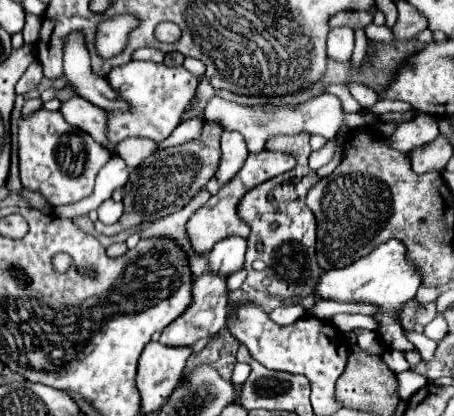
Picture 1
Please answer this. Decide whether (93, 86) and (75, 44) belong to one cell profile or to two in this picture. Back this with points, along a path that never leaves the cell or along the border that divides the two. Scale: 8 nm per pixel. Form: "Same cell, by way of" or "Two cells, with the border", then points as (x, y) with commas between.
Same cell, by way of (76, 67)

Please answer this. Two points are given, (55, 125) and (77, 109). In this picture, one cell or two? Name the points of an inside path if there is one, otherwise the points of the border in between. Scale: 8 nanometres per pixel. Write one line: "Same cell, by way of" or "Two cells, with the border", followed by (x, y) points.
Two cells, with the border (59, 111), (71, 126), (87, 132), (89, 136), (93, 137), (95, 142), (102, 144), (105, 148), (109, 148)

